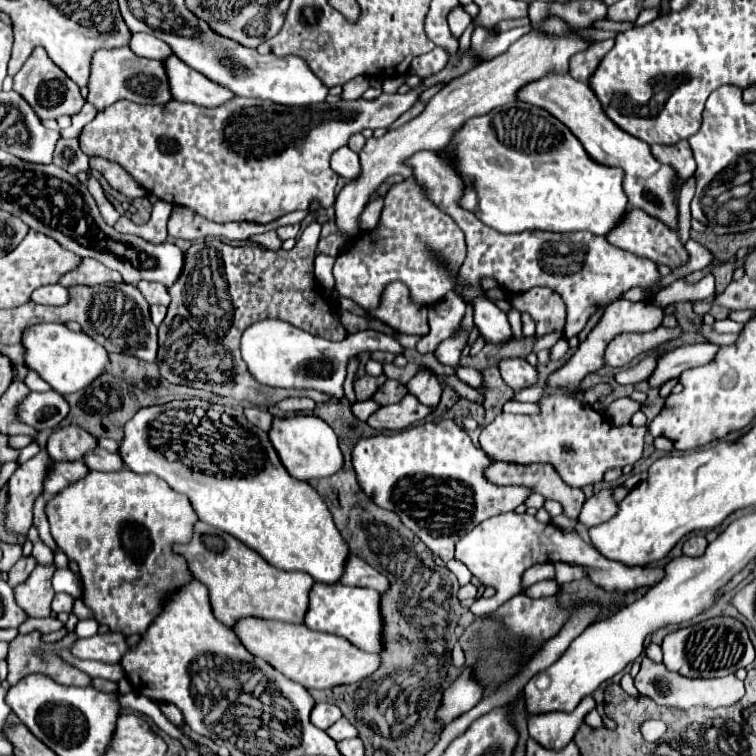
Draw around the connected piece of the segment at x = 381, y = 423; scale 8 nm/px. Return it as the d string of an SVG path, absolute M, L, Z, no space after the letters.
M405 395L403 401L393 403L393 405L385 405L379 411L375 411L369 417L369 425L373 429L393 429L393 431L401 431L411 427L413 423L425 419L429 413L433 413L435 407L425 407L415 395Z

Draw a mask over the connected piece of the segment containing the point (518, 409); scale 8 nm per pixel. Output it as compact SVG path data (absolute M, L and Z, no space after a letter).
M507 401L503 407L505 413L537 413L539 405L537 403L519 403L519 401Z

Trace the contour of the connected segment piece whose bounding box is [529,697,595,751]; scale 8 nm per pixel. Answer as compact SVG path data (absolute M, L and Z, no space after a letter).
M585 697L571 713L545 713L535 715L529 719L529 735L535 739L541 747L547 749L563 749L567 743L571 743L575 731L581 727L585 715L595 709L595 699Z

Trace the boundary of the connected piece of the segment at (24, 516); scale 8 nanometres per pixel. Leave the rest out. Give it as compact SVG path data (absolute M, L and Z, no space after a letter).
M39 451L33 459L29 459L27 463L23 463L9 479L7 483L7 505L5 505L5 529L7 533L13 533L13 535L27 535L29 527L31 527L31 521L33 521L33 501L37 499L37 495L43 493L43 481L45 481L45 475L49 471L49 453L47 451Z

